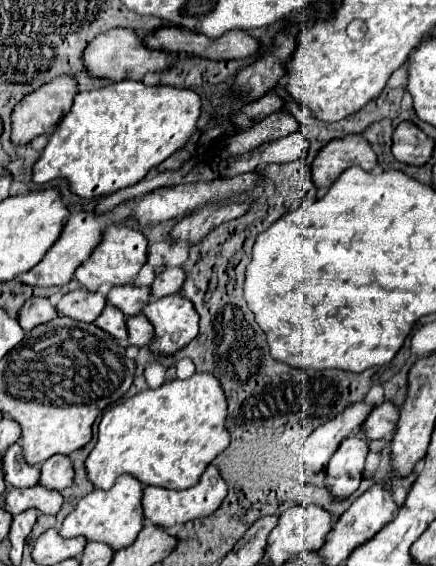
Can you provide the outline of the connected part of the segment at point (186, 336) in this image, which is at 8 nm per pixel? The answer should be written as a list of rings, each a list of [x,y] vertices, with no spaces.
[[[179,292],[163,298],[151,298],[143,314],[149,316],[155,326],[155,338],[149,346],[161,356],[177,352],[197,336],[199,314],[193,302]]]

